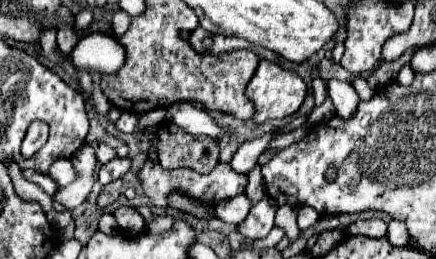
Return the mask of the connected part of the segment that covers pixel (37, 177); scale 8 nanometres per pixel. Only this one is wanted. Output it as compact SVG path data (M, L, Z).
M22 172L22 176L34 184L38 184L48 196L54 196L54 192L58 190L58 184L48 176L48 174L40 174L40 172Z

